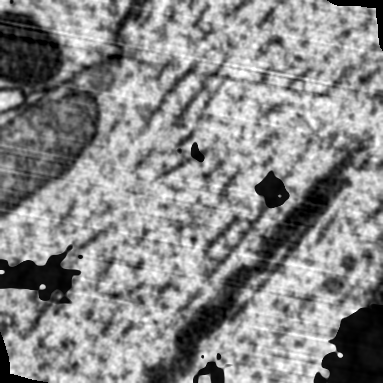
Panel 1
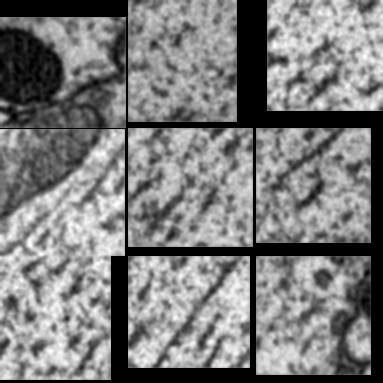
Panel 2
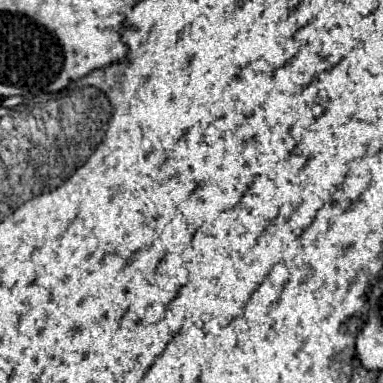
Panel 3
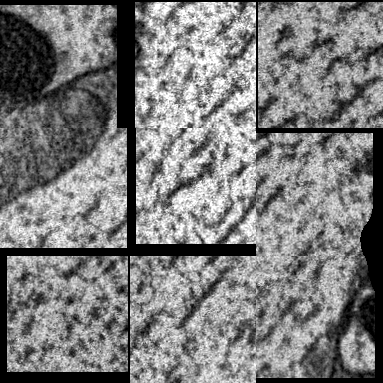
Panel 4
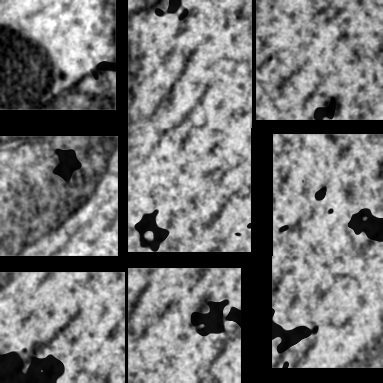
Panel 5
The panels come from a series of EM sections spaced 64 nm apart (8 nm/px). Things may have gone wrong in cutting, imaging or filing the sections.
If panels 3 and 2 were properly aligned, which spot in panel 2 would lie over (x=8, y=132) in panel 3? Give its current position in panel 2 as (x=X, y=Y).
(x=5, y=133)

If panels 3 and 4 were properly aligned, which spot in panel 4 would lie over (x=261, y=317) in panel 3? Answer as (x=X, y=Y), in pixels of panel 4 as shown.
(x=254, y=323)

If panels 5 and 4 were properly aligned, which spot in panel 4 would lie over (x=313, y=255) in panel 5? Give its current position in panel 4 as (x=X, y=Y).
(x=267, y=251)

